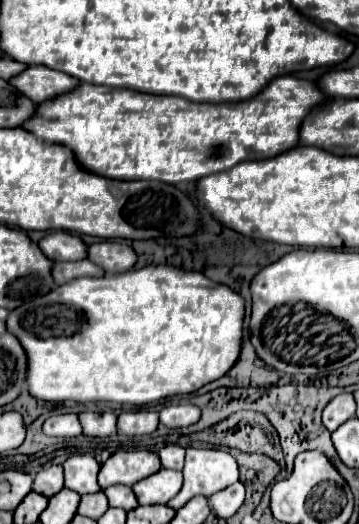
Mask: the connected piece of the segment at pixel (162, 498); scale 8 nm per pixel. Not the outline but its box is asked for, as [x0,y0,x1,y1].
[132,468,182,506]

